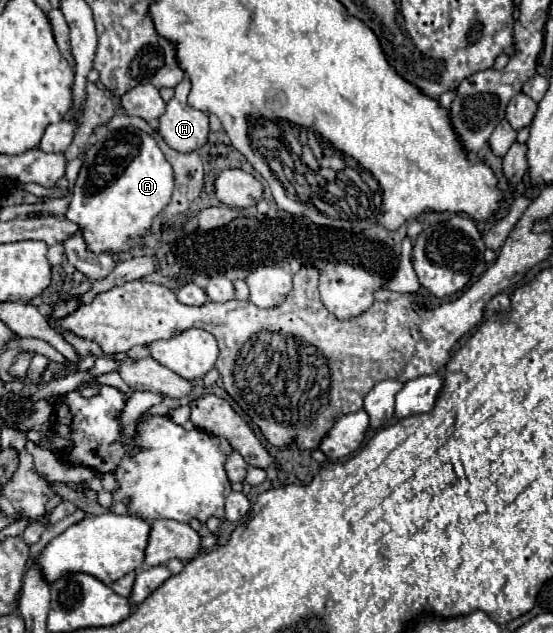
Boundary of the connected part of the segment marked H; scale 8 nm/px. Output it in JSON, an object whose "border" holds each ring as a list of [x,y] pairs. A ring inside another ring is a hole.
{"border":[[[183,78],[175,86],[175,96],[159,116],[159,134],[177,152],[193,152],[205,146],[209,136],[209,118],[205,112],[187,104],[191,82]]]}

